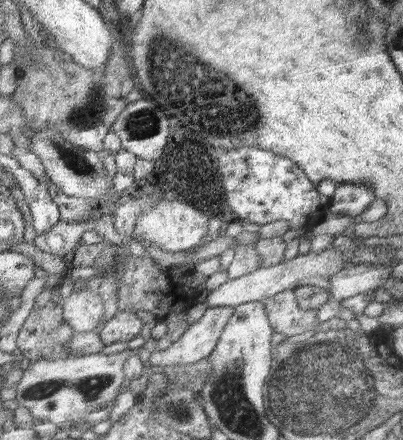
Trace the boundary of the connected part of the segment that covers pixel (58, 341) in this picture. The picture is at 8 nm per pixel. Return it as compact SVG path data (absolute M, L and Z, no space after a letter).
M49 301L46 306L35 308L19 333L18 348L29 364L39 360L57 360L69 357L72 352L68 349L68 342L74 337L76 331L64 318L62 303Z

